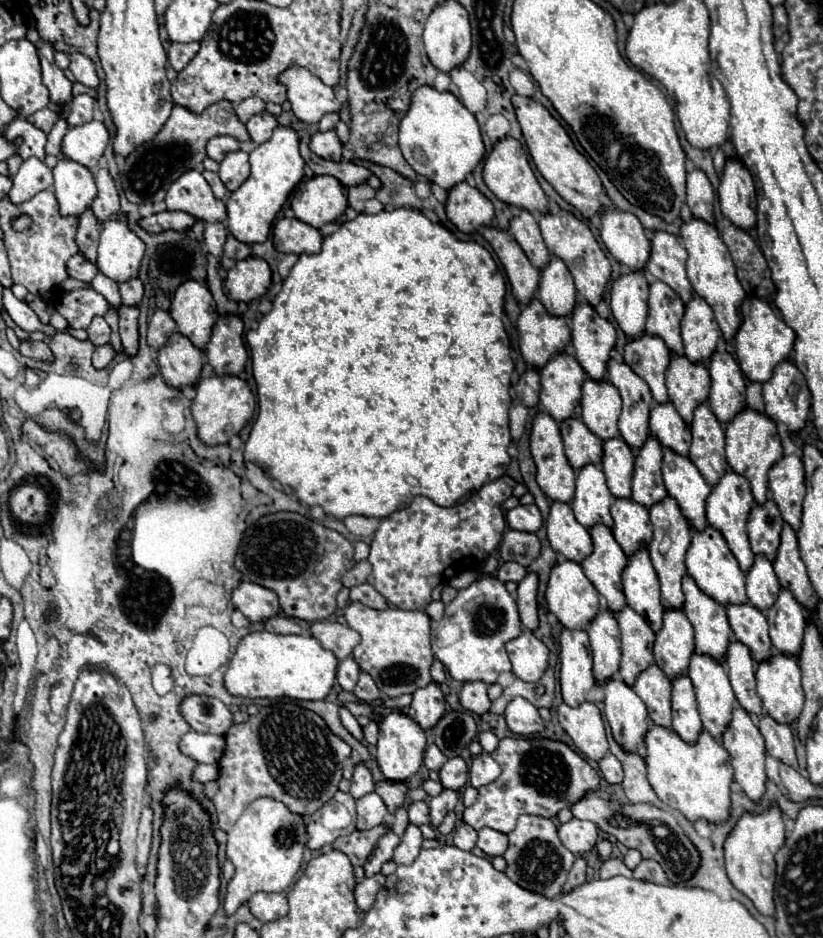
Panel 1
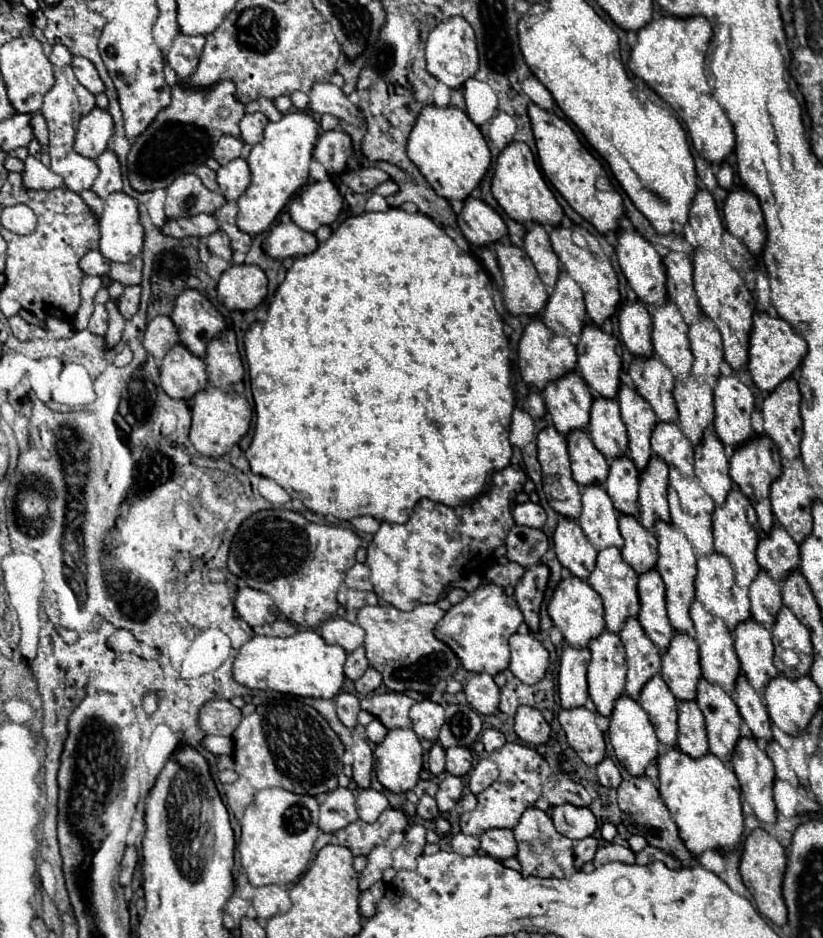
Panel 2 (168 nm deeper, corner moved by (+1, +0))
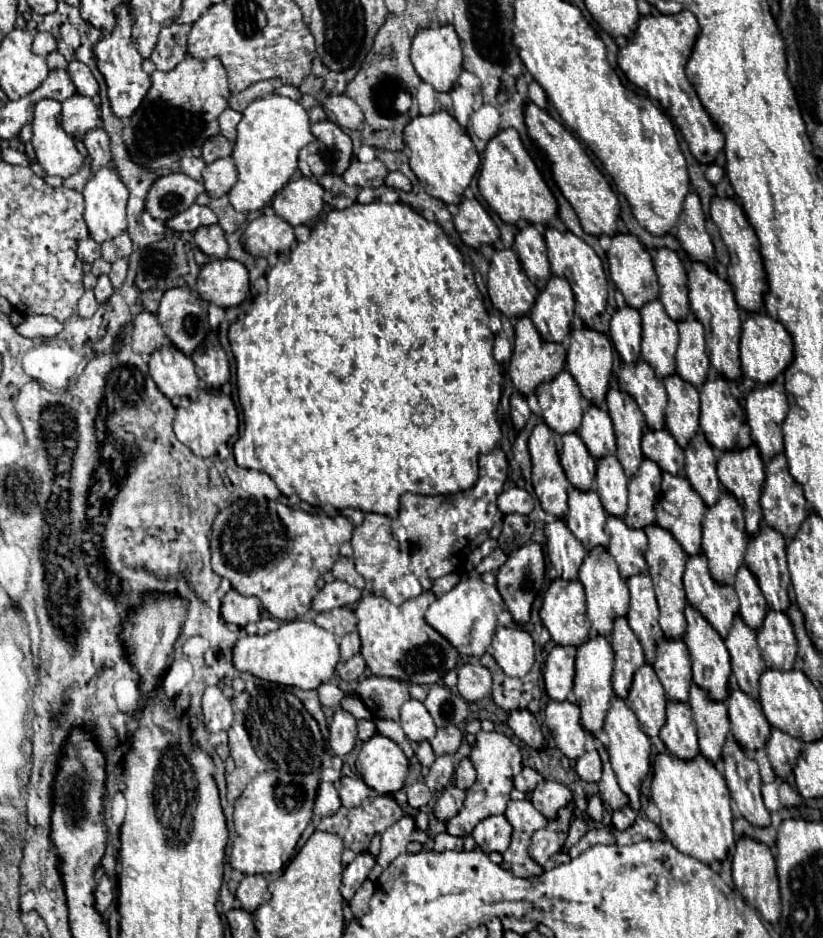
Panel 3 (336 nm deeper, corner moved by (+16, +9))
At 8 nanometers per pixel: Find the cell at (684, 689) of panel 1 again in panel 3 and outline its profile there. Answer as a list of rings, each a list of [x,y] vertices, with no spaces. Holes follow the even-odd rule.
[[[668,701],[666,705],[666,723],[660,731],[660,739],[668,751],[678,759],[692,759],[700,753],[696,727],[692,721],[692,711],[688,703]]]

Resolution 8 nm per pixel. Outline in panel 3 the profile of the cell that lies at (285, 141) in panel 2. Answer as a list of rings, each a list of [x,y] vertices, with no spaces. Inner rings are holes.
[[[268,95],[252,101],[238,123],[238,139],[232,151],[232,161],[238,169],[238,183],[228,197],[236,211],[258,211],[272,201],[272,197],[290,181],[298,169],[298,153],[312,141],[310,121],[304,107],[288,97]]]

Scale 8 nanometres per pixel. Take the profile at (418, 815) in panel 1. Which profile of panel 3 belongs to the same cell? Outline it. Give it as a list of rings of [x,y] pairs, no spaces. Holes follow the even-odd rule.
[[[412,783],[410,787],[406,787],[406,795],[408,795],[410,807],[414,807],[414,809],[420,809],[420,807],[428,805],[428,801],[432,797],[430,789],[424,783]]]

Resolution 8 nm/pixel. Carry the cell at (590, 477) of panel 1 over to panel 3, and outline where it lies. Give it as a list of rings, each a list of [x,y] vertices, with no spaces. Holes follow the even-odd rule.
[[[570,489],[566,525],[572,531],[572,535],[584,545],[586,551],[590,551],[596,545],[602,547],[608,545],[604,523],[606,523],[606,511],[600,503],[598,493]]]

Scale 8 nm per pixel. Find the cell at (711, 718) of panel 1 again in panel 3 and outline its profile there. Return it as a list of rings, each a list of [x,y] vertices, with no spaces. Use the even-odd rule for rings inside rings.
[[[694,683],[690,687],[688,703],[690,703],[692,713],[694,713],[700,753],[710,761],[720,759],[722,745],[730,733],[730,721],[728,721],[726,705],[720,701],[712,701],[708,697],[708,691],[700,689]]]

